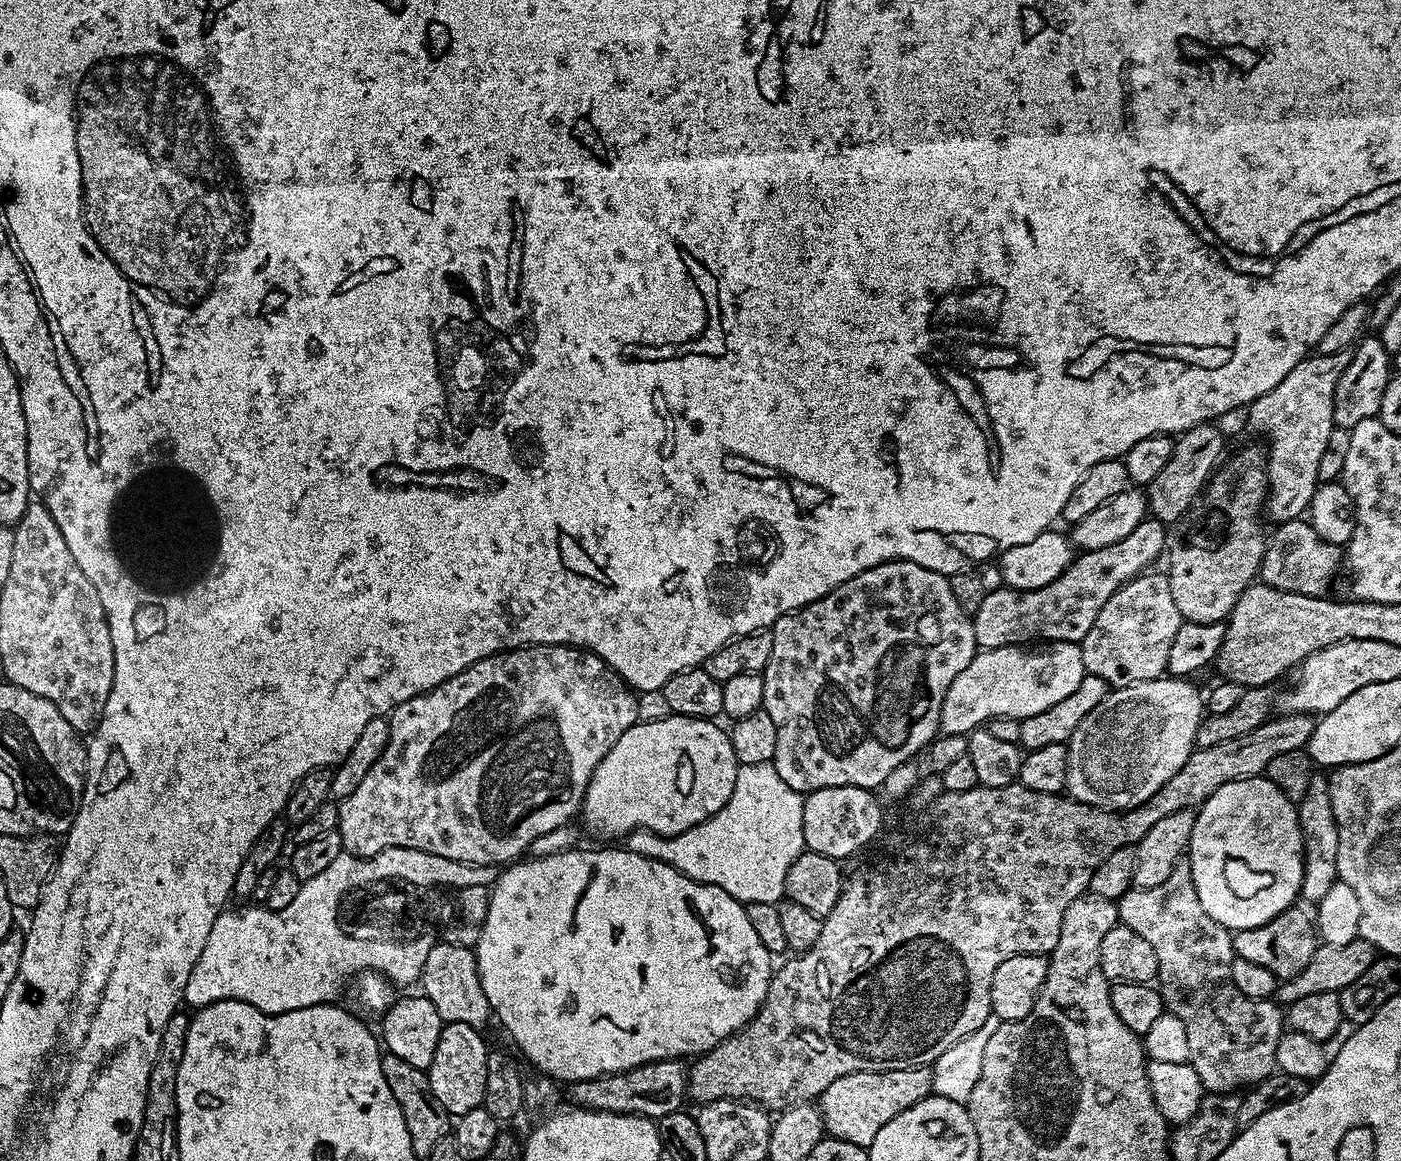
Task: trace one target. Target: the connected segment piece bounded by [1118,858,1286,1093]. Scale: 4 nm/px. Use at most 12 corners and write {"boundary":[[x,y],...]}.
{"boundary":[[1189,860],[1133,886],[1119,923],[1158,957],[1209,1093],[1277,1071],[1285,1013],[1232,977],[1233,933]]}

